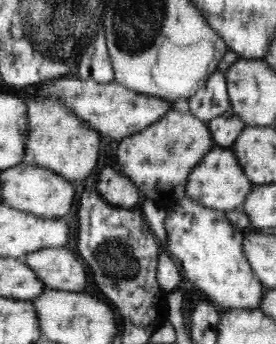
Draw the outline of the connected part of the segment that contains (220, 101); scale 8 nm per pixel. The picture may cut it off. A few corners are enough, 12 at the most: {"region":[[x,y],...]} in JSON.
{"region":[[210,74],[184,109],[205,123],[231,110],[226,75]]}

